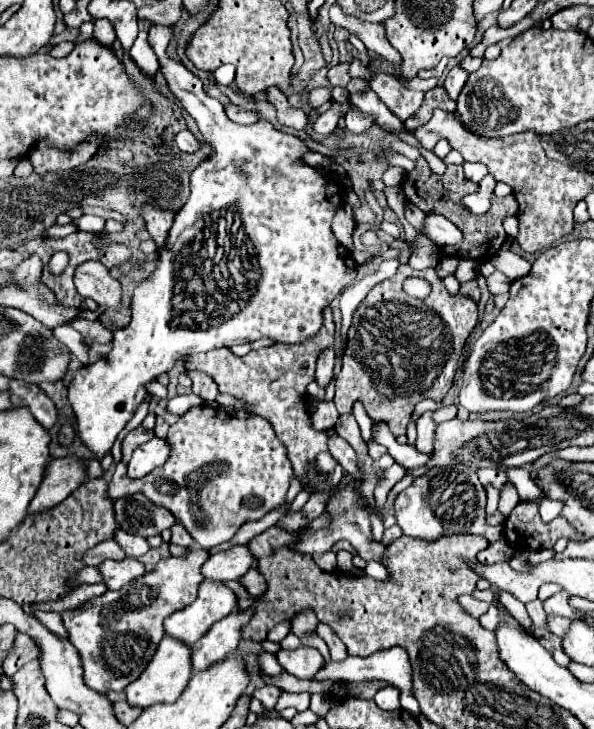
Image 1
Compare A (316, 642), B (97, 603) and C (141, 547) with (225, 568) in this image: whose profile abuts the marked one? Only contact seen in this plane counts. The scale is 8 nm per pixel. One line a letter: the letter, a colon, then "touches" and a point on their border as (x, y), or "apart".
A: apart
B: touches (201, 566)
C: apart

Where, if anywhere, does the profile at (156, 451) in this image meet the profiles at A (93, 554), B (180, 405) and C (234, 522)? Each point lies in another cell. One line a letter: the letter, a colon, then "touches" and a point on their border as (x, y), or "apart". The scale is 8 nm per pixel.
A: apart
B: apart
C: touches (152, 469)

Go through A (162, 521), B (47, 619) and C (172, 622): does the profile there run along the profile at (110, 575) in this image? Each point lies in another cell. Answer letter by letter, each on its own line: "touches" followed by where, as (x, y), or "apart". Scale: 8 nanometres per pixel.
A: apart
B: apart
C: apart

